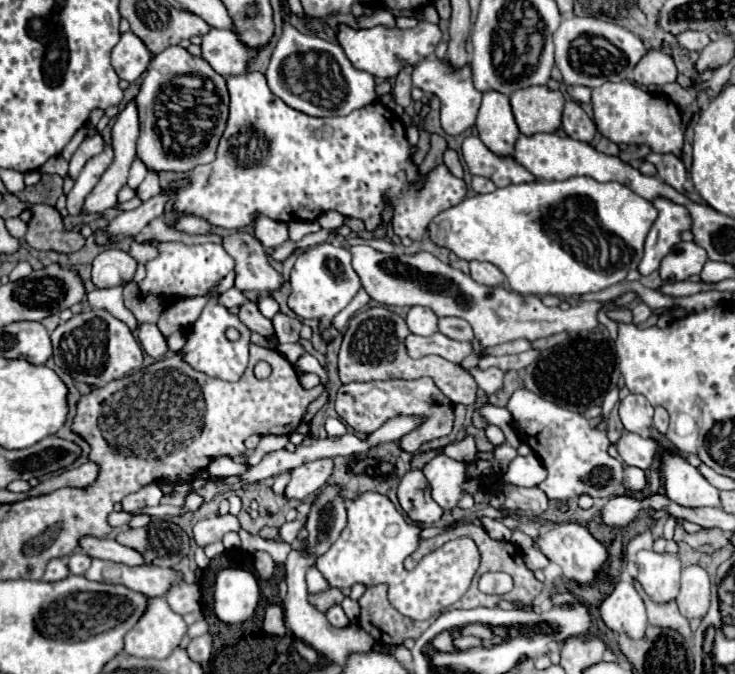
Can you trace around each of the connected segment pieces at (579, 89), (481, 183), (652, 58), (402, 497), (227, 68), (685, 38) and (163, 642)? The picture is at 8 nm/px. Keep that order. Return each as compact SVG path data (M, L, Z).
M567 86L567 92L573 100L581 102L581 104L589 104L591 102L591 88L583 88L583 86Z
M475 176L473 182L471 182L471 186L473 186L473 190L479 192L479 194L483 194L483 192L493 192L493 190L495 190L495 184L493 184L491 180L487 180L487 178L481 178L481 176Z
M653 50L635 66L635 82L639 86L665 86L677 80L677 68L671 56Z
M409 470L397 488L397 500L403 512L415 522L431 526L439 522L443 510L435 500L431 500L431 490L427 488L427 478L421 470Z
M213 28L203 36L201 56L219 72L221 76L245 74L257 56L257 50L247 46L233 30Z
M683 32L683 36L677 36L677 40L689 52L701 52L711 42L705 32Z
M147 598L143 616L125 634L125 652L137 658L167 658L185 632L185 620L163 598Z

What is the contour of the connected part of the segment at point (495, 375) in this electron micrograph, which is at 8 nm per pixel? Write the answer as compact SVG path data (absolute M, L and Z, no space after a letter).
M475 368L475 372L471 370L471 376L475 378L475 382L491 396L495 392L499 392L503 388L503 378L505 378L505 372L499 370L499 368L489 368L489 370L479 370Z

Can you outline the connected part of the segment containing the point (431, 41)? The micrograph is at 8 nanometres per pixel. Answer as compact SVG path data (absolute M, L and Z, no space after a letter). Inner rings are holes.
M421 20L415 28L401 30L401 28L387 28L387 26L373 26L373 28L351 28L347 24L339 24L335 28L335 40L343 48L345 56L357 70L365 70L377 78L391 80L395 78L405 66L417 66L421 60L431 56L441 42L441 28L427 20Z

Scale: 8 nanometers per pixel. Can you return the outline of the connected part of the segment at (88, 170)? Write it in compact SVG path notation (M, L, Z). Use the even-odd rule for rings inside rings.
M107 146L99 156L93 156L93 158L85 164L85 168L83 168L81 174L79 174L79 178L75 180L75 186L73 186L71 192L67 194L67 210L69 210L69 214L73 214L73 216L81 214L83 200L85 200L87 194L95 188L95 184L101 180L103 172L111 166L113 158L115 158L115 156L113 156L113 150L111 150L111 146Z

